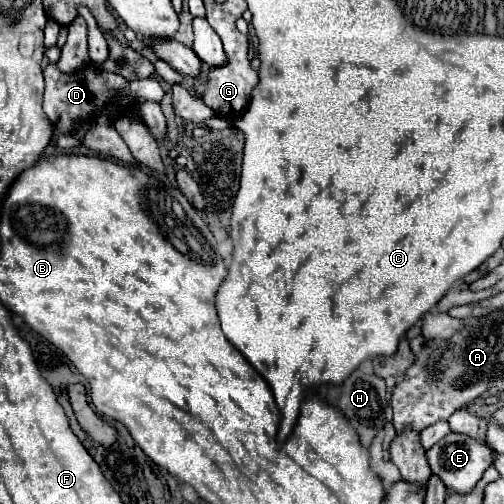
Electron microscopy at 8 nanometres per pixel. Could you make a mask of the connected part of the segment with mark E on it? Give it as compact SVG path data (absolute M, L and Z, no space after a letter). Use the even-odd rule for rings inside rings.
M448 434L438 444L434 444L430 450L426 450L426 458L432 468L432 474L436 474L446 484L448 490L466 494L466 492L474 490L476 482L482 478L484 470L490 466L490 462L492 462L490 452L492 452L490 448L486 448L484 444L478 444L476 440L472 440L468 436Z

